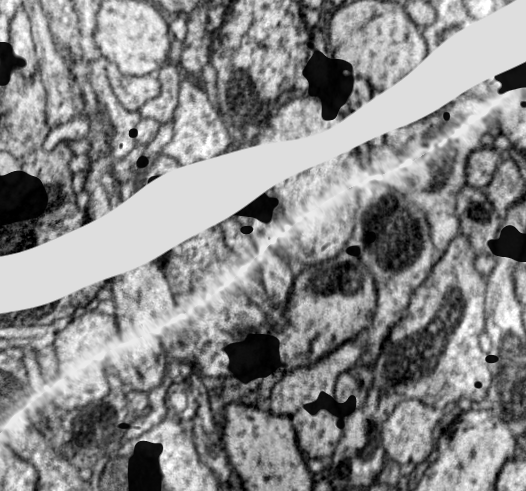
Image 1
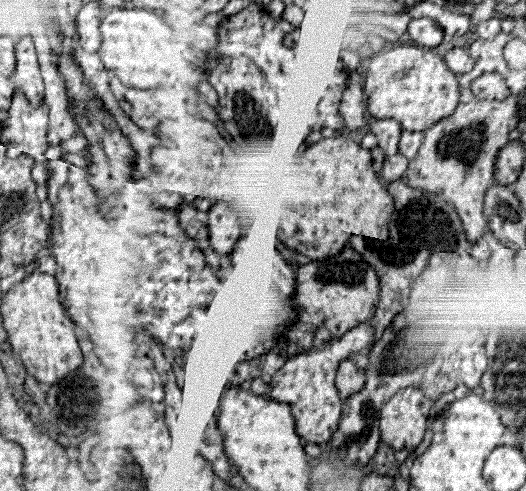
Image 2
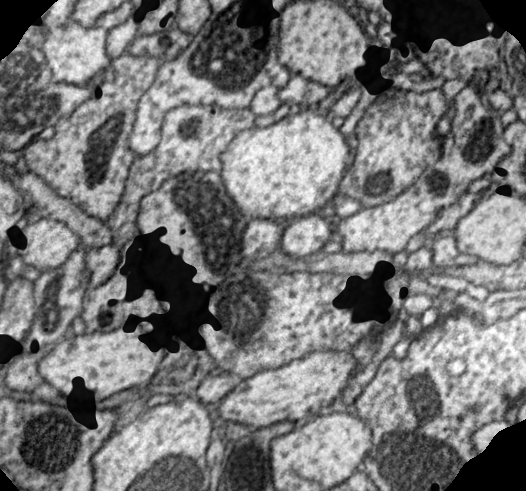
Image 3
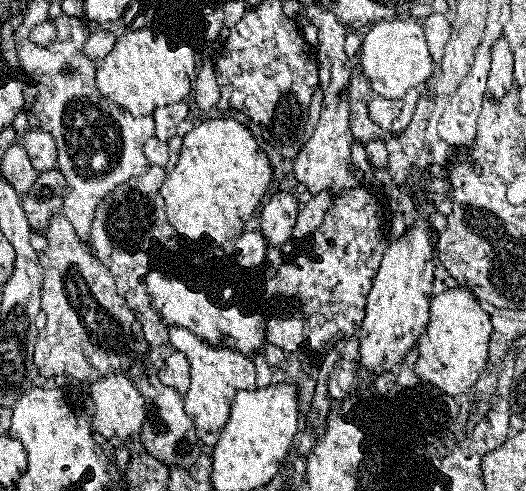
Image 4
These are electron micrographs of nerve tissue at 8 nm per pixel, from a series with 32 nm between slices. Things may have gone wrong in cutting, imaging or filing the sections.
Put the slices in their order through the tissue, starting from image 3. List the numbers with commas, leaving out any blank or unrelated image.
3, 4, 1, 2

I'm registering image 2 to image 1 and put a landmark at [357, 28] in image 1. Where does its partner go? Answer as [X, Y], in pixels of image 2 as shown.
[395, 76]

